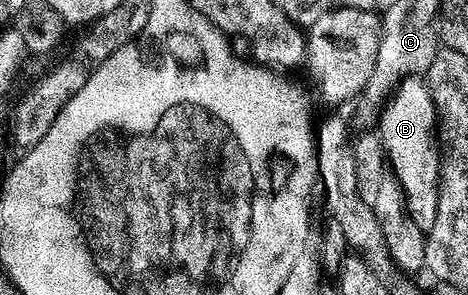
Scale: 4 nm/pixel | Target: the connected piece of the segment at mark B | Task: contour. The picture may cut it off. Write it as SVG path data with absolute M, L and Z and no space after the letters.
M417 78L405 80L384 105L379 116L381 145L385 148L393 174L405 192L406 207L415 218L416 225L424 232L433 228L438 204L440 153L435 135L436 123L437 112L433 109L428 87Z

